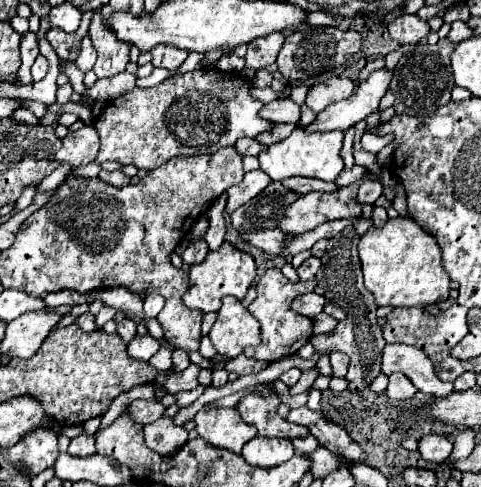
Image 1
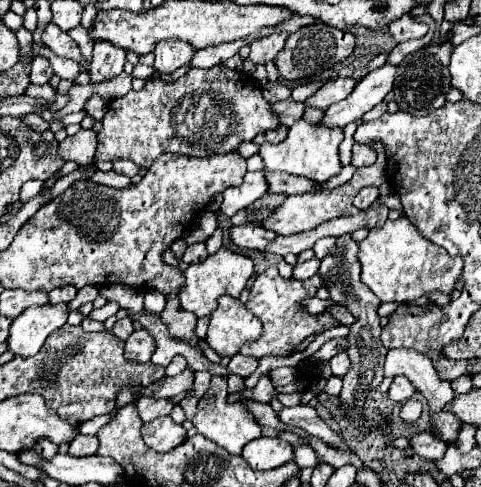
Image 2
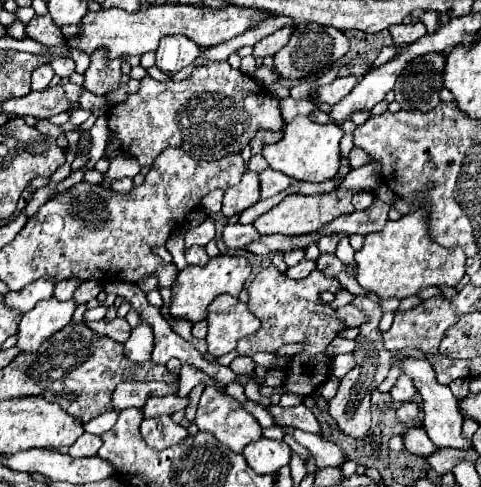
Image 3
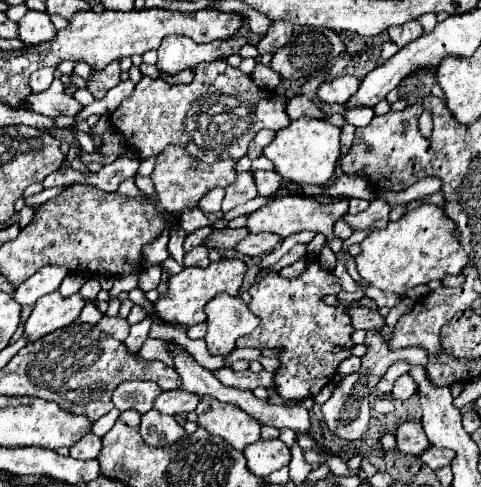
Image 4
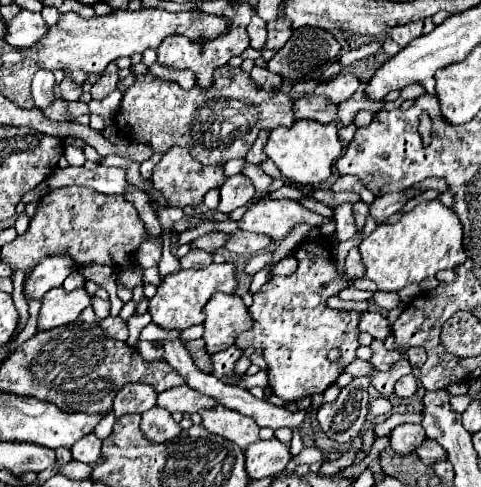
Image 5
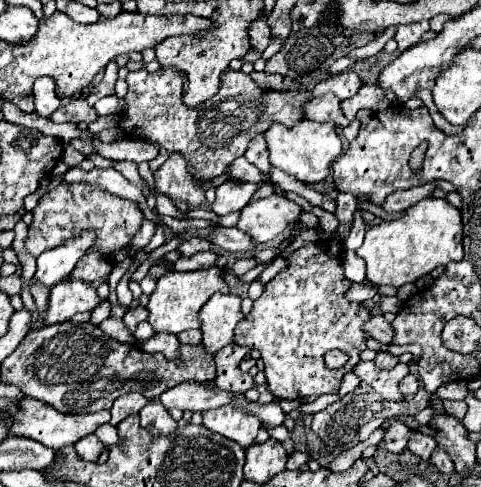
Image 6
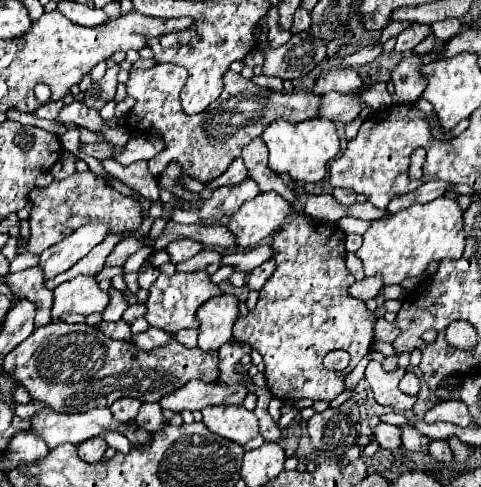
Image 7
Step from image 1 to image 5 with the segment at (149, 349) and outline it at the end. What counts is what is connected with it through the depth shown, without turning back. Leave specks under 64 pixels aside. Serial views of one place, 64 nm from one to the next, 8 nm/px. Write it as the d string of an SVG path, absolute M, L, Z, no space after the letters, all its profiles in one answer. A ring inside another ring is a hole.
M148 312L142 314L142 316L136 316L136 314L130 316L130 318L128 318L128 330L130 330L130 336L128 336L126 344L132 346L132 348L136 348L138 342L140 342L140 332L142 332L150 322L152 322L152 318L150 318Z

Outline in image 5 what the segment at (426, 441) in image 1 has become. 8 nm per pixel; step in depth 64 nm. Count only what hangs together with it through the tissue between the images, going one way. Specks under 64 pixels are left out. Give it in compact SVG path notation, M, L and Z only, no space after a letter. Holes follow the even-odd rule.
M400 424L390 432L390 446L400 454L414 452L424 442L426 434L420 424Z

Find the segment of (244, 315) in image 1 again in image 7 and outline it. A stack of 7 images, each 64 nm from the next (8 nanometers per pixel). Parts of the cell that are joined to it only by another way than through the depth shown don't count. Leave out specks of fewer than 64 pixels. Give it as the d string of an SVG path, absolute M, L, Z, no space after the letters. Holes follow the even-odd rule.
M220 294L220 296L214 296L214 298L210 298L208 302L204 302L200 306L200 312L196 314L196 318L200 320L198 348L202 348L204 352L216 352L222 344L232 340L232 326L238 320L238 304L240 304L240 300L236 296Z

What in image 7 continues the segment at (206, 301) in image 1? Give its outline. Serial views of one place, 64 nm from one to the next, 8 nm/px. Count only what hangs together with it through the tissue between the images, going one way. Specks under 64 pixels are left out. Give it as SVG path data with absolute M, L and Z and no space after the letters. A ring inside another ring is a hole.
M192 272L192 274L174 274L174 276L166 276L166 274L160 274L158 280L152 284L150 288L150 296L146 300L146 320L150 326L154 328L160 328L160 330L166 330L170 334L176 334L184 328L196 328L198 326L198 320L196 320L196 312L198 308L212 296L218 296L222 294L220 286L214 284L210 280L210 274L208 272Z

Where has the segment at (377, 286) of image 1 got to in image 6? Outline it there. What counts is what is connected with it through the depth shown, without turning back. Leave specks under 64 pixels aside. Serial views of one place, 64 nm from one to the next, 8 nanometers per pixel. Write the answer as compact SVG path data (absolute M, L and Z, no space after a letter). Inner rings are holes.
M424 198L410 206L406 214L392 222L380 222L366 232L364 244L356 250L368 268L368 280L376 286L400 288L430 274L438 266L462 260L462 220L460 210L440 198Z

